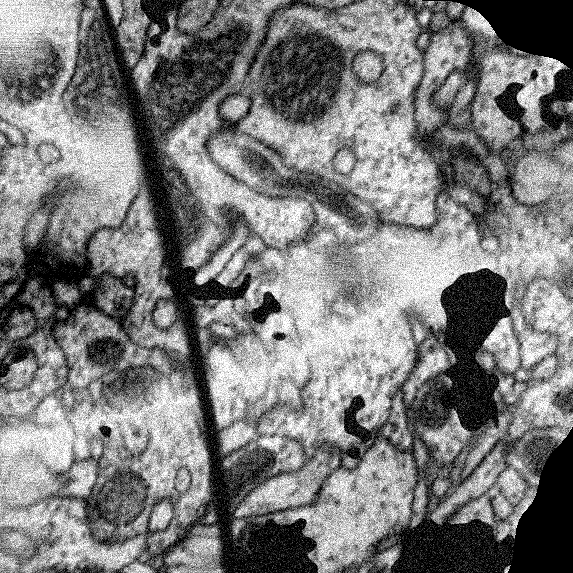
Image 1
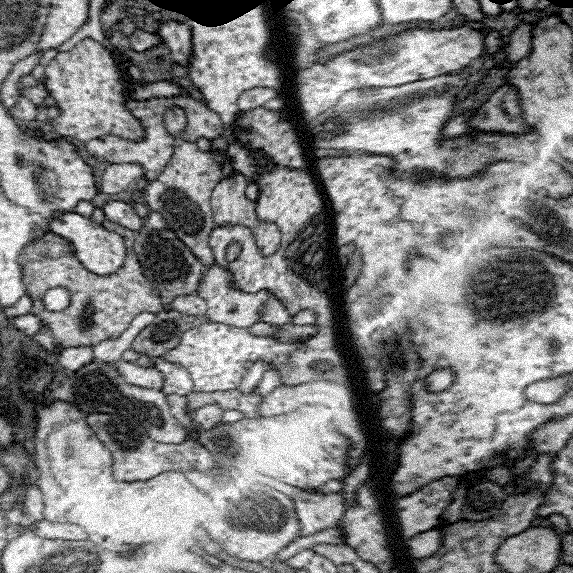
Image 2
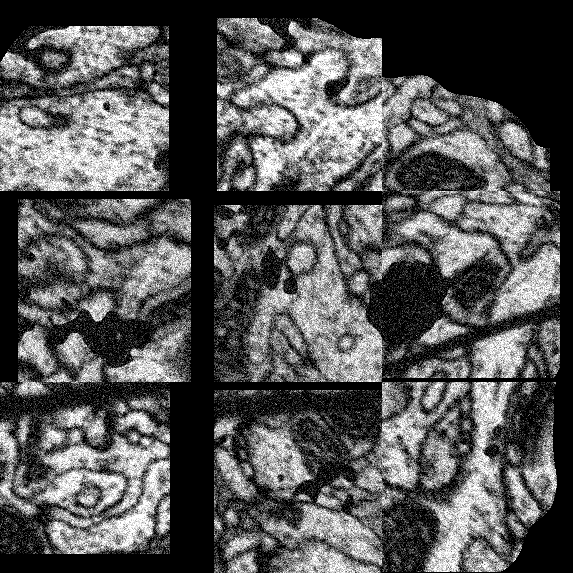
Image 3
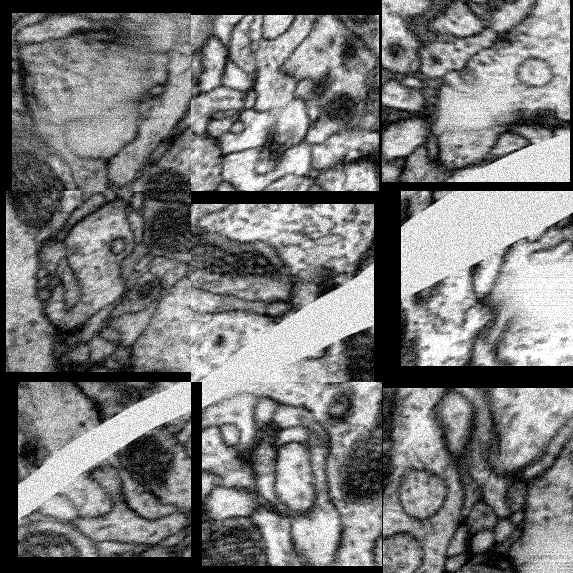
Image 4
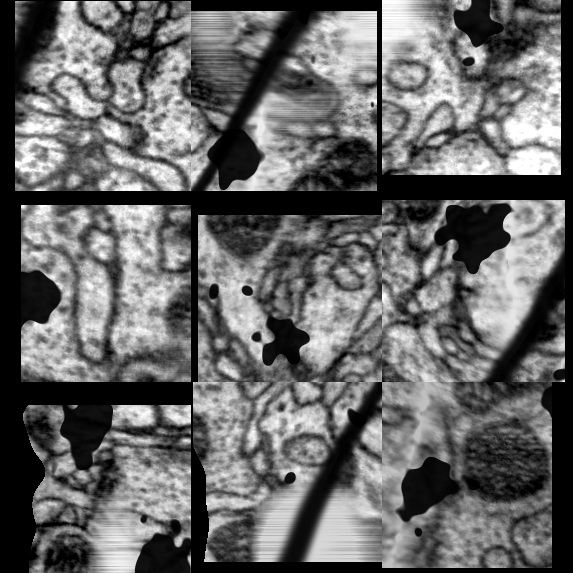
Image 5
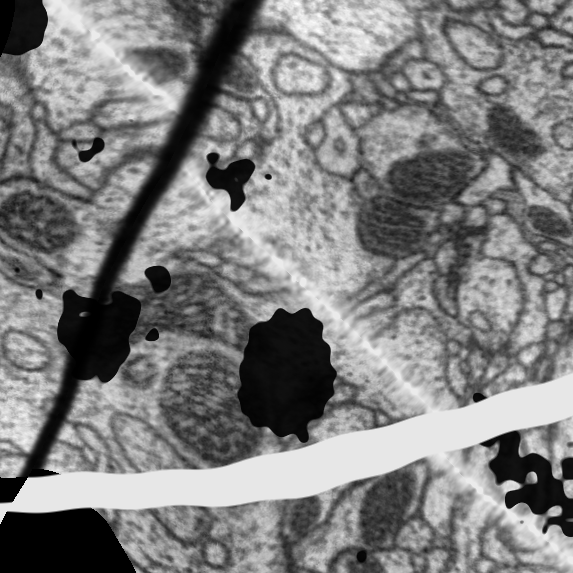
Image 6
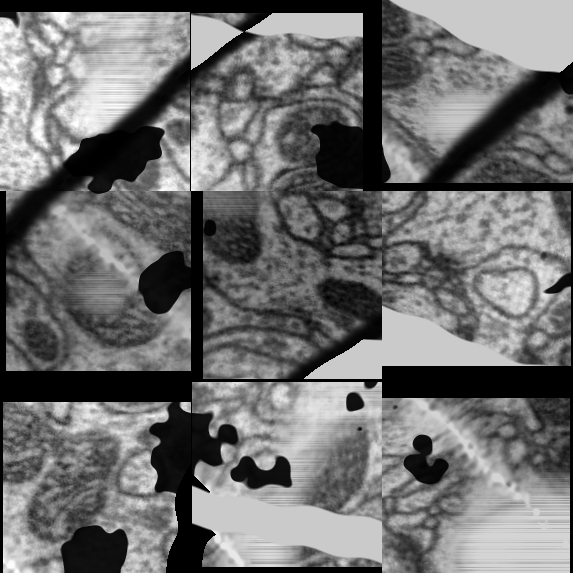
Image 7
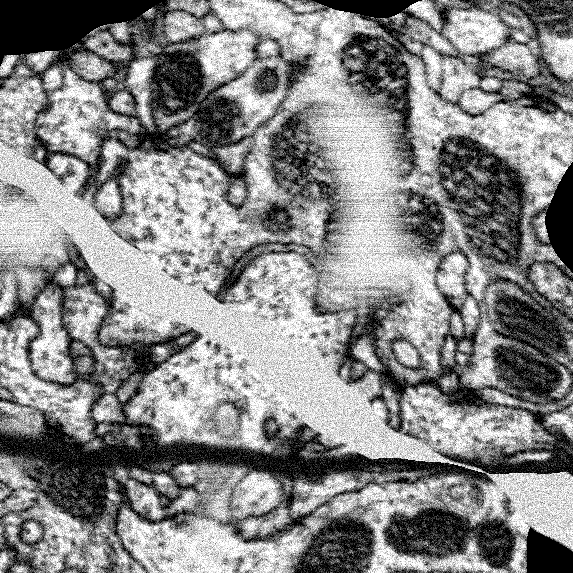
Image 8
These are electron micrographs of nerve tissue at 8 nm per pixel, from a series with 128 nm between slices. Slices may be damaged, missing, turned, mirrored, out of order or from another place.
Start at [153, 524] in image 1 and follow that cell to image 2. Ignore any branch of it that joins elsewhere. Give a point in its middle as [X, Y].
[58, 299]

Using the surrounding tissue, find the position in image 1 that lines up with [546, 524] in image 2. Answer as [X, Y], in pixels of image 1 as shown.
[520, 150]

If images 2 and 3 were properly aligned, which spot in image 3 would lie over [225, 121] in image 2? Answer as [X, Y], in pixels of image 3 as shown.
[221, 473]

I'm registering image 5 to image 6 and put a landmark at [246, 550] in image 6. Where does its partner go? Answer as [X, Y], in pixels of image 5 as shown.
[470, 549]

